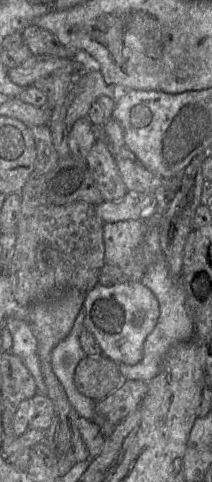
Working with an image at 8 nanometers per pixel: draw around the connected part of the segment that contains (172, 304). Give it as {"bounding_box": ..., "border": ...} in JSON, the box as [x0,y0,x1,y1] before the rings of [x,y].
{"bounding_box":[117,257,194,382],"border":[[[165,257],[149,267],[141,282],[155,294],[160,305],[160,316],[155,328],[144,342],[141,361],[135,365],[117,364],[126,380],[149,382],[158,374],[165,354],[173,345],[194,338],[194,323],[186,303],[184,286],[170,275]]]}

